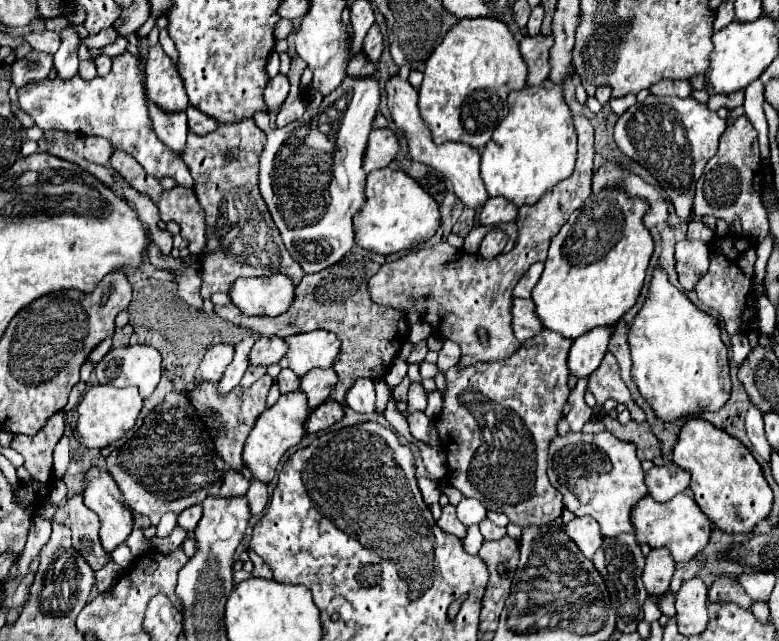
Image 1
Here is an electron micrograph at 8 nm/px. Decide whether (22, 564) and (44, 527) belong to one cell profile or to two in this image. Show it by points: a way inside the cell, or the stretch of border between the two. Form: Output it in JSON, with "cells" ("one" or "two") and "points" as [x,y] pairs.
{"cells":"one","points":[[27,555]]}

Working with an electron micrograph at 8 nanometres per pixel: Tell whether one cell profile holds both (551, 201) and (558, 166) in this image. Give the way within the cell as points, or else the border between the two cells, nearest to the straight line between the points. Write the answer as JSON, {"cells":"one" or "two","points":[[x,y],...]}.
{"cells":"two","points":[[518,209],[525,205],[535,204],[548,190],[551,190],[556,184],[572,175],[577,160],[577,132],[572,122],[571,112]]}

